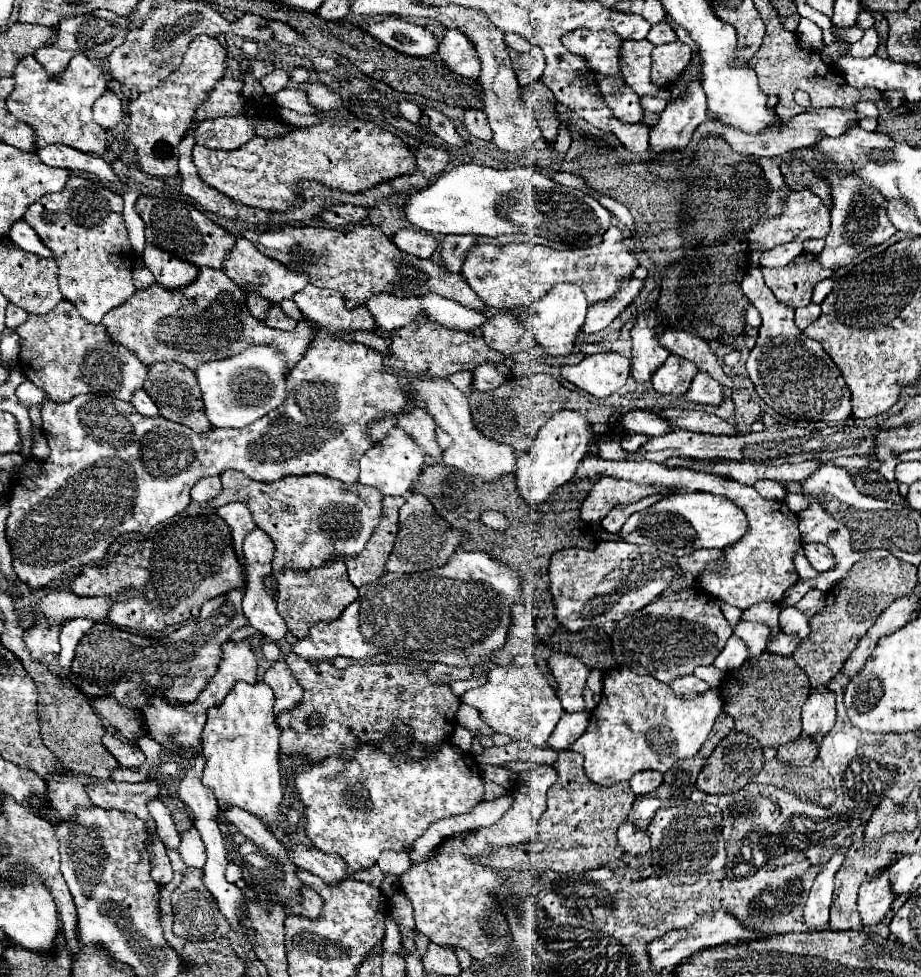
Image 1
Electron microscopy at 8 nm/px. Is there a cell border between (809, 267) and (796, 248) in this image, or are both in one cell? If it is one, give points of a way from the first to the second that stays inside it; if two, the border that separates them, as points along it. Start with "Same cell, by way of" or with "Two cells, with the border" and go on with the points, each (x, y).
Two cells, with the border (760, 265), (771, 268), (785, 267), (794, 257), (803, 252)

